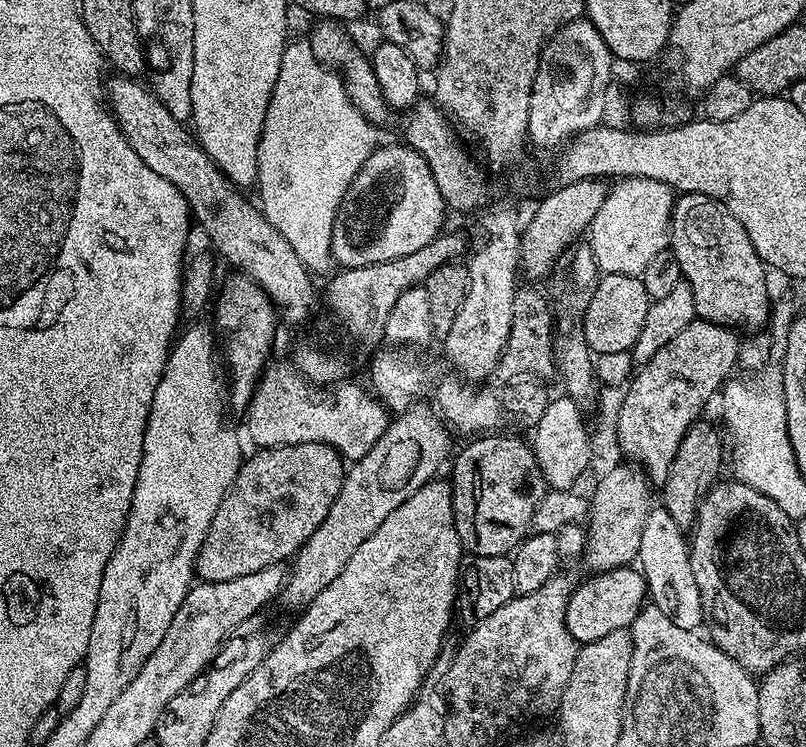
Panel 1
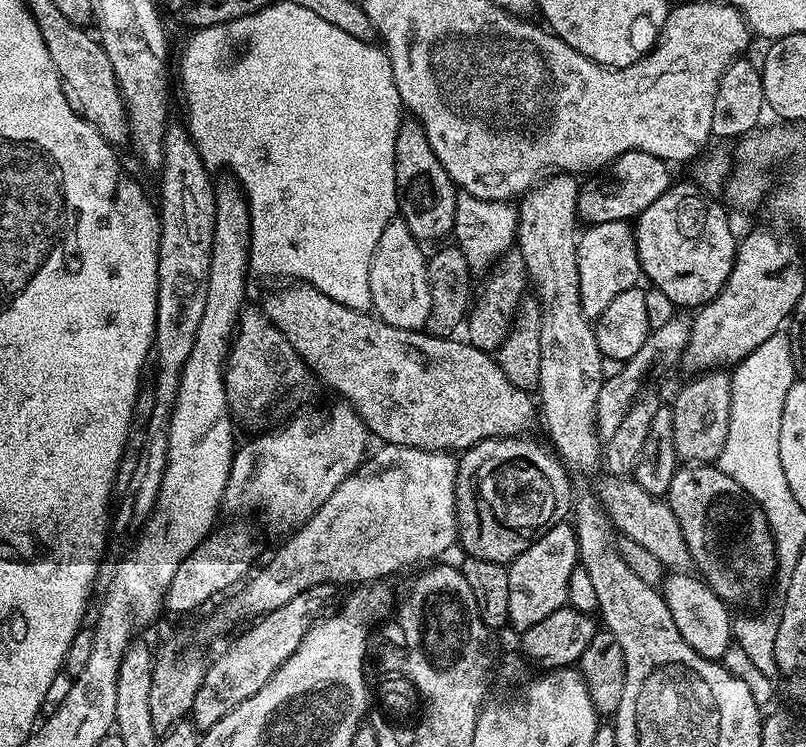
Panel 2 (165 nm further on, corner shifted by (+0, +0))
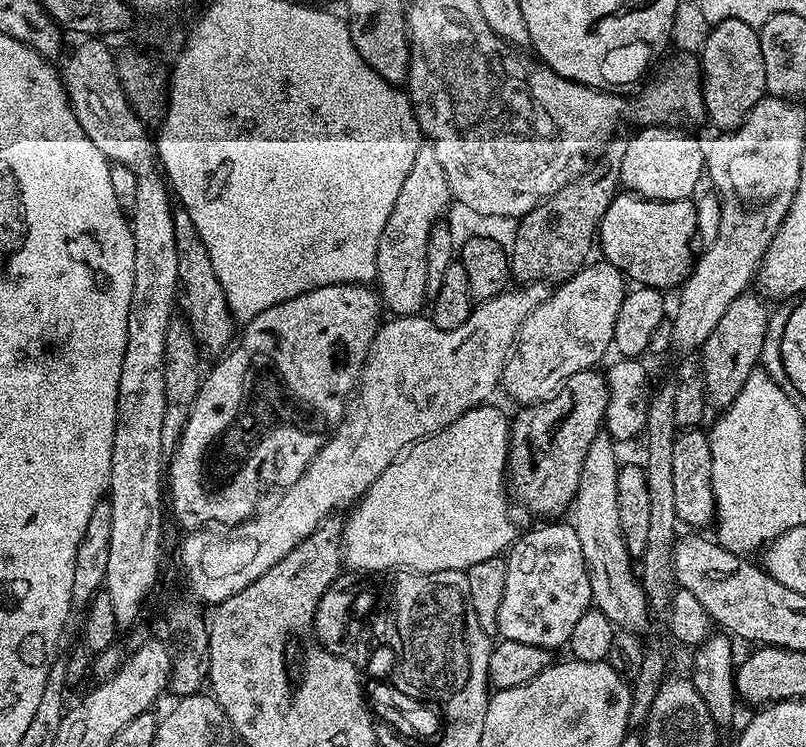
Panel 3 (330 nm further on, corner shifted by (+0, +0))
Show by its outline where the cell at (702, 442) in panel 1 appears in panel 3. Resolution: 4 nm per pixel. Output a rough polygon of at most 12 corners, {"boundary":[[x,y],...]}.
{"boundary":[[730,302],[699,349],[712,408],[730,407],[761,363],[767,306]]}

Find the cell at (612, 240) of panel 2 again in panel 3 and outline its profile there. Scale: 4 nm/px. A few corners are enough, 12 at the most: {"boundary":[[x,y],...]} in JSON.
{"boundary":[[585,263],[522,322],[502,388],[548,399],[613,347],[626,277]]}

